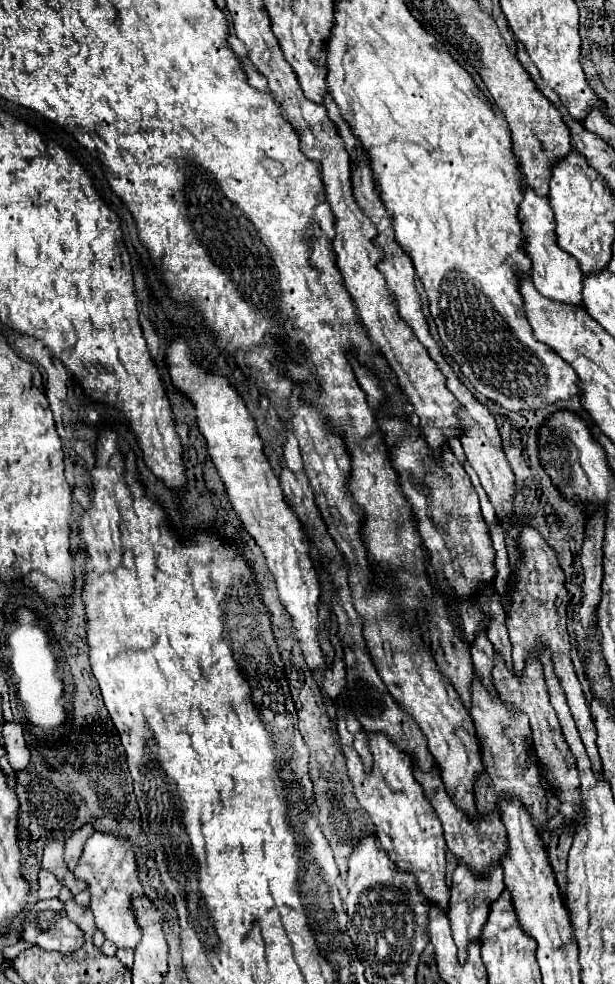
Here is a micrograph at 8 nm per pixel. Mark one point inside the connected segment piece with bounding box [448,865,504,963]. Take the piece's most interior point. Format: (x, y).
(470, 903)

